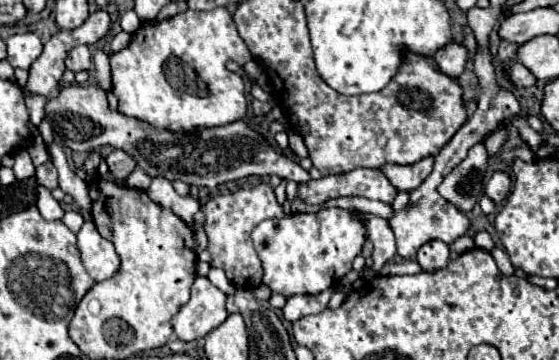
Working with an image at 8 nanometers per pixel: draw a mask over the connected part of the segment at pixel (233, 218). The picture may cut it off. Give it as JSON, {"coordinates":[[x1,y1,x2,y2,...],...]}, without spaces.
{"coordinates":[[267,183,255,185,251,189,239,189,235,193,223,193,211,197,203,207,205,215,205,233,209,237,209,253,211,253,211,267,219,267,227,273,227,279,237,289,255,289,261,285,263,267,261,259,257,257,253,243,251,243,251,231,263,221,271,217,283,217,283,207,277,203,275,189]]}

